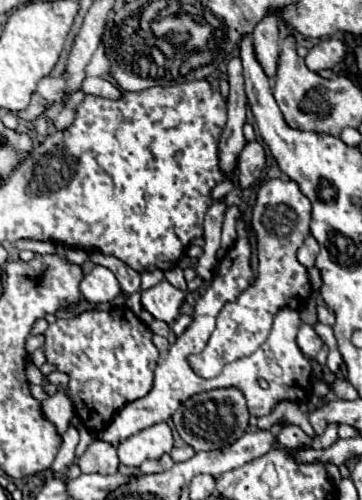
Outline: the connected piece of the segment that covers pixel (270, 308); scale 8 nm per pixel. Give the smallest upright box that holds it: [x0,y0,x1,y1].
[189,178,311,378]

